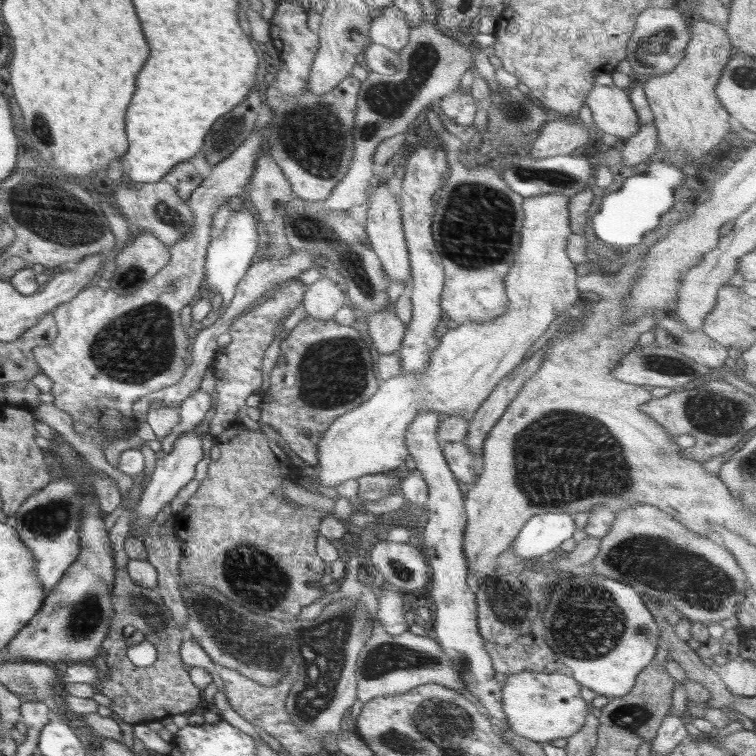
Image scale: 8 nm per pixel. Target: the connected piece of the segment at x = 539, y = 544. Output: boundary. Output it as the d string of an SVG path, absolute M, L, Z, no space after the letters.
M539 514L526 521L509 549L516 557L519 556L526 564L530 564L542 554L558 548L564 540L572 537L575 531L571 514Z

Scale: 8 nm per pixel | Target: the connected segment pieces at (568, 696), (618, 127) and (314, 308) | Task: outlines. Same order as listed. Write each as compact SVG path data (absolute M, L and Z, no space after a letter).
M524 670L502 680L502 712L510 730L532 742L550 743L568 739L580 730L590 712L590 704L581 698L581 685L571 674Z
M595 85L585 98L591 110L595 134L613 134L618 139L633 137L639 130L639 118L629 93L616 85Z
M322 278L306 286L303 294L305 311L318 320L332 319L348 302L347 295L328 278Z

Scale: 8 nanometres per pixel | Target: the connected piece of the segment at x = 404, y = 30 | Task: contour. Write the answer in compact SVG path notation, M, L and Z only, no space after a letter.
M394 5L386 6L380 16L371 19L369 38L372 43L384 45L399 54L408 42L409 31L404 13Z

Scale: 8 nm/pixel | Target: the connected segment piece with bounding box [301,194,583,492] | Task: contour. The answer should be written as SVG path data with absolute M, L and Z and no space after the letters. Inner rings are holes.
M542 194L542 196L532 196L526 197L524 204L522 204L522 209L524 212L524 222L521 232L521 244L519 246L517 256L514 260L514 264L508 275L506 276L505 289L507 297L509 298L509 303L507 304L507 309L504 314L499 315L498 318L492 319L490 322L477 322L467 321L466 323L459 324L458 327L447 330L447 332L437 341L433 343L432 351L430 351L429 362L425 366L424 370L417 370L417 372L403 372L395 375L394 378L386 379L386 382L379 384L377 391L366 401L363 402L358 408L339 416L325 431L322 435L322 438L318 444L317 459L318 464L316 467L319 468L318 478L311 480L310 478L302 477L302 483L305 484L307 489L310 489L314 492L322 492L317 490L316 485L324 487L336 487L342 482L350 479L360 479L365 475L374 475L379 473L384 473L385 471L391 471L396 467L400 466L402 462L407 462L409 460L409 450L407 449L405 443L405 432L407 426L410 426L410 423L414 420L414 417L420 411L434 411L435 413L443 416L452 416L457 414L458 416L463 416L464 420L467 420L469 423L472 418L474 418L474 413L479 409L479 406L487 399L487 396L494 390L494 387L497 385L497 382L500 382L502 378L506 377L507 374L523 360L523 356L526 351L543 335L546 330L549 328L550 322L557 318L562 312L566 310L571 310L572 305L576 304L578 300L581 299L580 294L578 294L578 289L576 288L576 270L575 265L570 261L566 252L567 239L572 234L569 212L568 212L568 202L570 198L568 196L562 196L562 194Z

